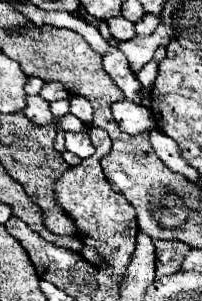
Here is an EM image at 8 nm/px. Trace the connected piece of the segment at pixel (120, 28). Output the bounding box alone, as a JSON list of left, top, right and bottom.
[108,16,134,40]

